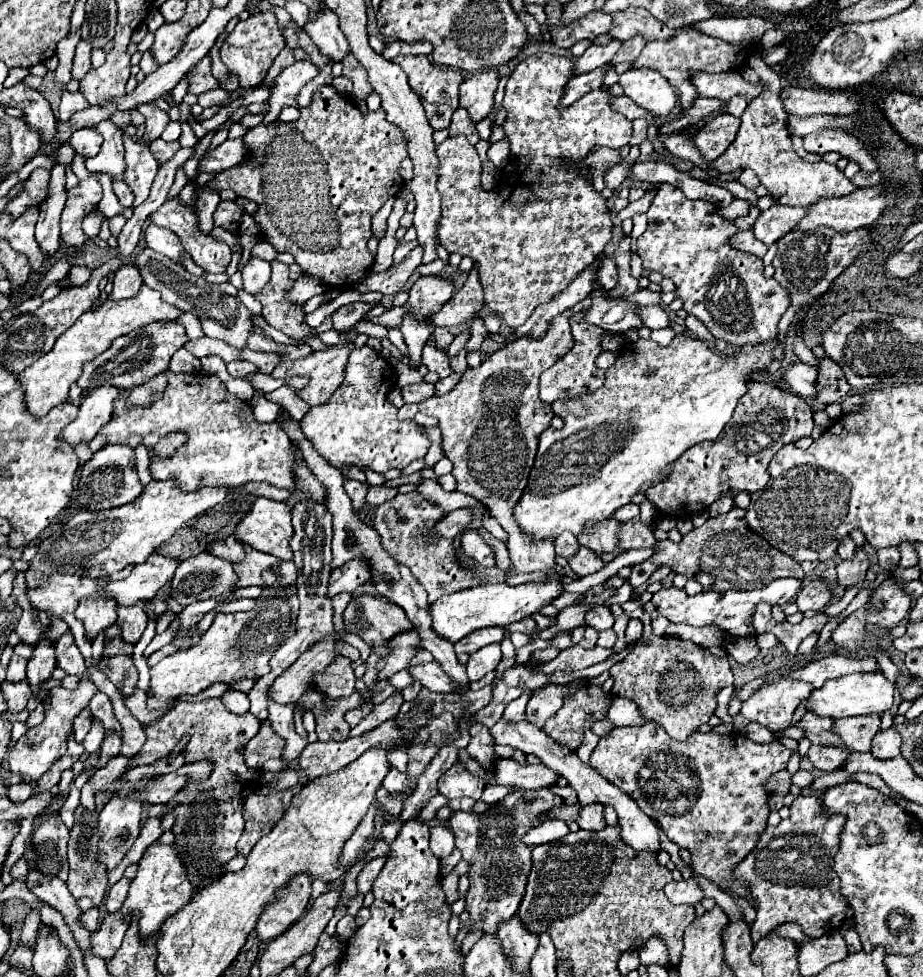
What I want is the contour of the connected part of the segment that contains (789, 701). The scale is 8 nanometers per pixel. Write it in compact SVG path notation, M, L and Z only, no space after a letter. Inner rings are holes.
M781 677L747 699L741 707L741 715L767 727L769 731L781 731L791 723L793 711L797 709L797 699L803 699L809 691L813 691L811 683Z

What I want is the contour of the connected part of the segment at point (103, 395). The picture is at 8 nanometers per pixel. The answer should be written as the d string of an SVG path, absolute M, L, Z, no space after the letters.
M103 385L93 389L79 407L79 415L71 421L65 429L61 439L69 445L77 445L81 441L91 441L99 429L111 419L113 415L113 401L121 395L119 387Z

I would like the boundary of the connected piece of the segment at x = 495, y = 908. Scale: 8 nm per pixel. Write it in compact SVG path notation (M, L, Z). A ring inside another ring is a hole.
M549 789L513 793L507 799L505 809L493 809L483 815L455 811L449 819L455 833L455 847L463 853L463 859L471 863L469 881L471 889L467 891L467 911L475 921L475 927L483 927L485 933L497 931L497 923L511 919L519 909L521 895L525 893L525 879L531 867L531 847L521 843L521 837L531 829L531 823L541 815L549 813L553 807L563 805L563 799L553 795ZM521 795L533 799L533 803L519 801Z

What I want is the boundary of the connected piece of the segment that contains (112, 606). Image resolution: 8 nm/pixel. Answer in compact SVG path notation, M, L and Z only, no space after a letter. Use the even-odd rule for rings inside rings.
M89 595L79 601L75 615L77 615L77 619L83 621L85 635L89 641L93 641L101 629L115 623L115 619L117 619L115 609L117 609L115 599L107 599L101 595Z

